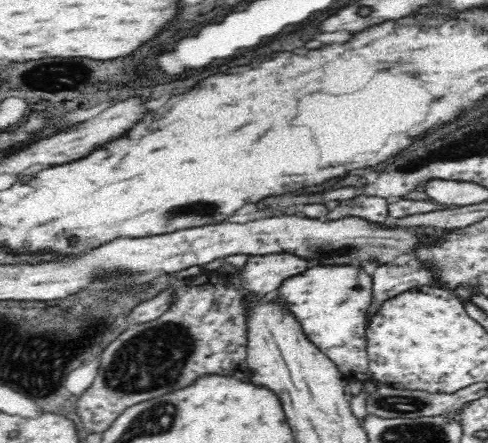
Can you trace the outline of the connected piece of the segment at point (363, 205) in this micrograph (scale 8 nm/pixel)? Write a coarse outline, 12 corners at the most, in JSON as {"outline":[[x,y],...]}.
{"outline":[[375,195],[344,199],[324,217],[386,223],[388,202]]}

